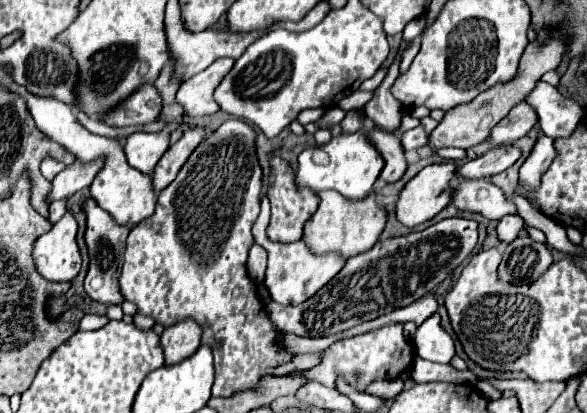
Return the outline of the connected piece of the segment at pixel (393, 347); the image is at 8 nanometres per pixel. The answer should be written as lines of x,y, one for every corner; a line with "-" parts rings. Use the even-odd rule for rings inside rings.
389,324
379,330
335,342
331,348
327,348
323,352
323,362
319,366
315,366
313,370
303,372
303,377
321,382
327,388
335,388
335,378
337,378
337,374
341,374
351,386
355,386
357,390
363,392
373,380
397,378
407,368
411,370
411,364
413,364
413,346
403,336
403,324
-
355,372
361,374
359,380
355,378

